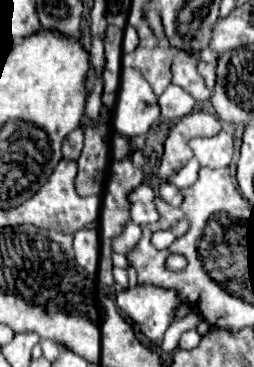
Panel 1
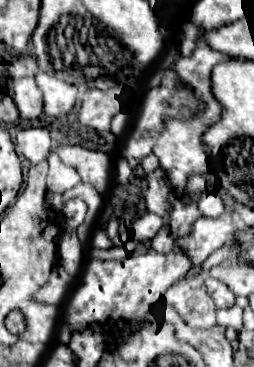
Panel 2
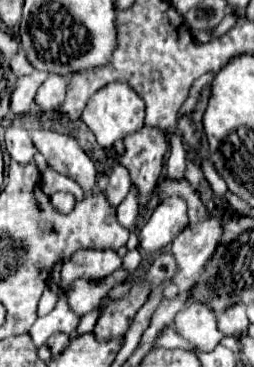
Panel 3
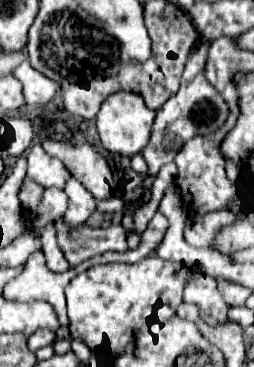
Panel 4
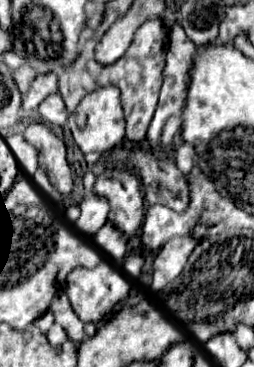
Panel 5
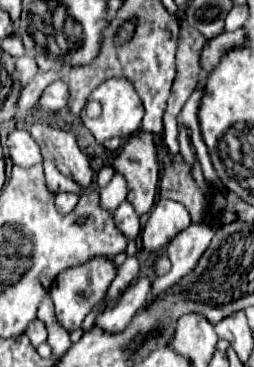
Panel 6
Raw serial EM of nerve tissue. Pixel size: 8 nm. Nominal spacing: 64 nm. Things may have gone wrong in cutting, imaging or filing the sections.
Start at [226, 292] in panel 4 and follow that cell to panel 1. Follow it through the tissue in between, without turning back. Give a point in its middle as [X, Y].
[17, 352]

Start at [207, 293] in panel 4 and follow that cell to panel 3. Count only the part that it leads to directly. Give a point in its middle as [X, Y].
[198, 323]

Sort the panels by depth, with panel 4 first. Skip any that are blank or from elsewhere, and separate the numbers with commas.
4, 2, 3, 6, 5, 1

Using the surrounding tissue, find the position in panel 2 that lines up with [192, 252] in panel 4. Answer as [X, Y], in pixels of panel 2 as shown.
[181, 247]

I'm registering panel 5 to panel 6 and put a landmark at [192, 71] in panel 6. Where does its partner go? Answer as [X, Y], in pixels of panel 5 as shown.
[185, 78]

